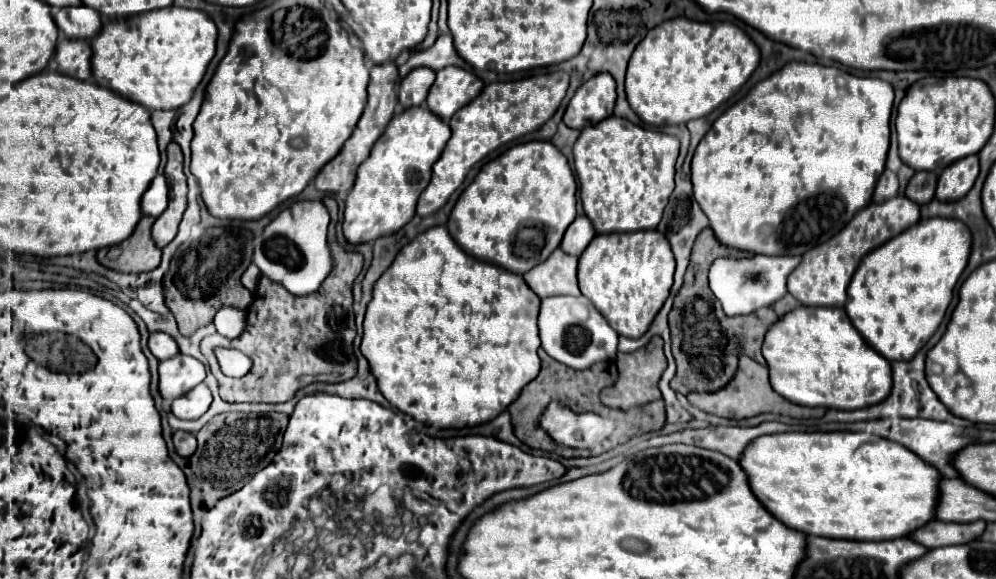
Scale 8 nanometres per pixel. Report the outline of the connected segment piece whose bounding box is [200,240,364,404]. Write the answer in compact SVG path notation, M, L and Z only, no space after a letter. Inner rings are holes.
M330 240L332 252L346 258L346 264L334 262L334 270L324 280L316 294L298 298L282 290L280 284L260 278L254 292L254 302L248 308L248 328L240 338L228 340L220 334L206 336L200 342L200 352L208 358L210 372L220 384L220 396L226 402L288 402L300 388L312 382L342 382L356 374L354 356L354 310L352 310L352 286L364 266L364 256L358 252L344 252L334 240ZM216 346L238 348L254 360L252 370L244 378L228 378L222 374L214 356Z

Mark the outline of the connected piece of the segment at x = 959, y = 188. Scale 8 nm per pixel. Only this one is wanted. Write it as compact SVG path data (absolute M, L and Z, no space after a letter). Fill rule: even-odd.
M978 154L966 156L962 160L950 164L940 174L938 188L936 188L936 198L942 200L942 202L948 202L948 200L958 200L958 198L966 196L966 192L974 186L978 174L980 174Z

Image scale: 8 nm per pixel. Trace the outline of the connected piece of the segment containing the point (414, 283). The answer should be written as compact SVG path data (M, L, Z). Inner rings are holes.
M446 226L430 228L422 234L418 234L412 242L408 242L392 262L392 266L382 274L382 278L374 284L372 300L366 310L364 318L364 338L360 344L362 354L368 358L372 374L378 380L378 386L386 400L400 412L410 414L418 422L432 424L436 428L466 428L476 426L482 422L488 422L496 418L500 412L504 412L522 392L522 388L532 382L540 372L540 358L536 350L540 348L538 338L538 312L540 312L540 298L526 286L524 278L518 274L512 274L508 270L502 270L500 266L477 260L466 254L448 234Z

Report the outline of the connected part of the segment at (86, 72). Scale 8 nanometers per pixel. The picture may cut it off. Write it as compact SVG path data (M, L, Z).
M60 38L54 60L58 62L58 70L62 74L70 74L72 78L78 80L92 80L90 56L92 50L88 42L74 42L70 38Z

